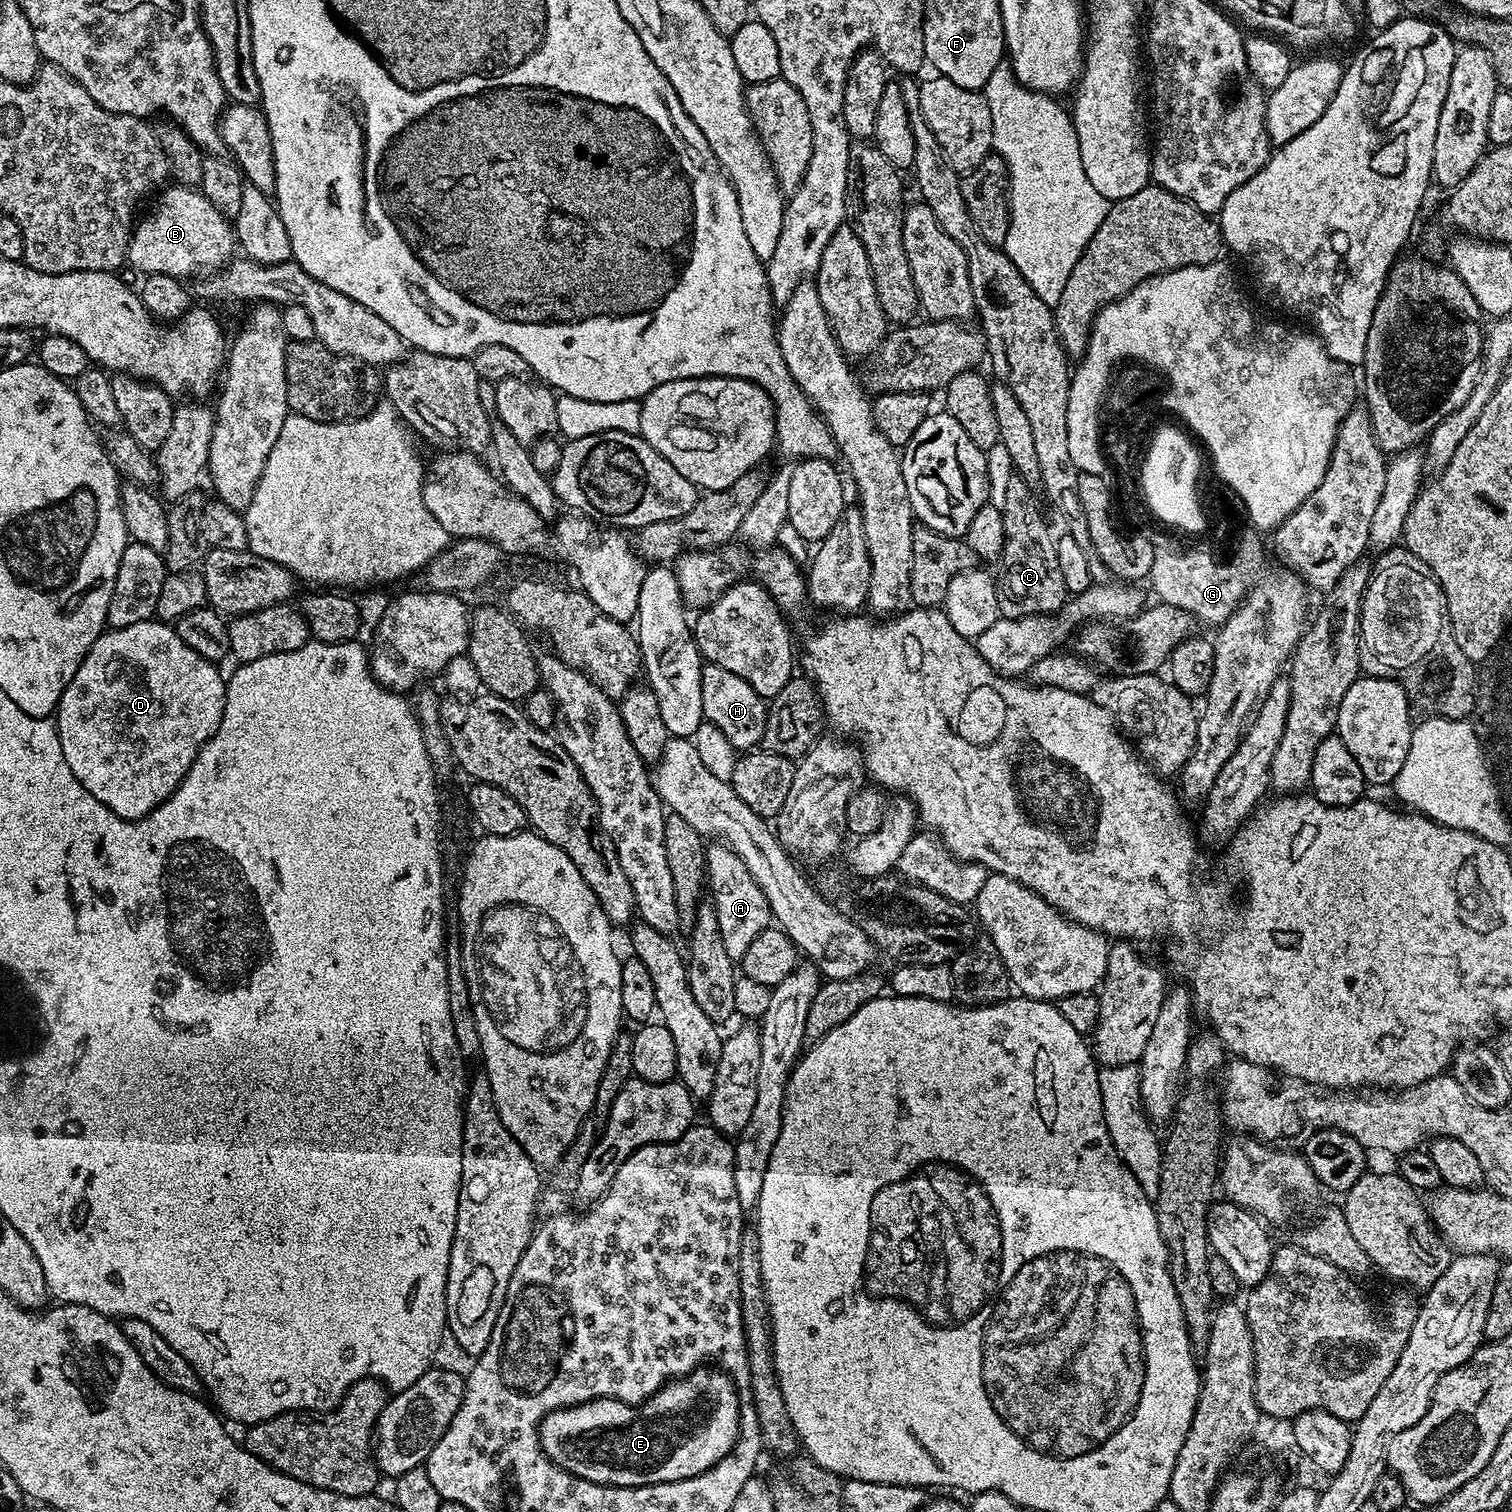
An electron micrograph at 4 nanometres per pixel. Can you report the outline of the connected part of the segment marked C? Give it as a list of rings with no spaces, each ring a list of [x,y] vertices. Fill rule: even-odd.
[[[1020,475],[1010,478],[1006,489],[1006,502],[1002,509],[1002,522],[1006,526],[1004,554],[998,564],[1004,569],[998,572],[1000,615],[1003,618],[1026,618],[1055,614],[1064,607],[1070,593],[1062,582],[1062,569],[1058,567],[1056,540],[1032,497],[1034,488]]]

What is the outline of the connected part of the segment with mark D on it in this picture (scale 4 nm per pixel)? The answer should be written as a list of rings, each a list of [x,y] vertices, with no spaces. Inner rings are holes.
[[[153,618],[134,622],[134,626],[108,628],[101,632],[97,640],[90,646],[83,662],[78,666],[78,674],[70,678],[70,686],[66,686],[60,699],[60,705],[54,713],[56,733],[62,742],[62,754],[66,754],[66,766],[74,770],[74,778],[78,778],[78,782],[82,782],[82,786],[86,786],[86,790],[90,790],[90,794],[94,794],[94,798],[102,802],[102,806],[118,814],[118,818],[141,820],[146,814],[153,812],[161,802],[172,797],[174,790],[186,778],[194,758],[200,753],[201,746],[220,729],[224,713],[226,680],[223,675],[220,677],[220,672],[216,668],[219,667],[213,661],[202,658],[202,654],[190,650],[190,646],[186,646],[186,642],[178,638],[175,627],[168,622],[161,622]]]

